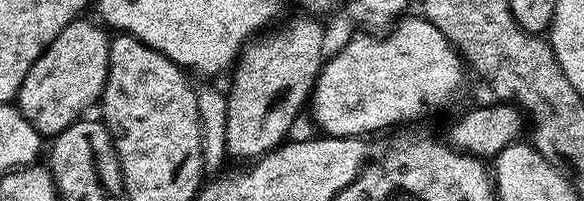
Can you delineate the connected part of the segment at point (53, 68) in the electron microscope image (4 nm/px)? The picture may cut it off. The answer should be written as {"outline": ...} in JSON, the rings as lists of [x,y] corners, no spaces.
{"outline":[[[86,18],[73,19],[67,27],[60,29],[60,37],[56,37],[56,41],[52,41],[48,45],[48,49],[44,49],[44,53],[32,65],[32,69],[28,69],[18,90],[16,100],[18,112],[30,122],[32,129],[36,129],[44,137],[58,135],[64,129],[68,129],[68,125],[77,123],[79,119],[83,118],[84,113],[89,112],[86,110],[93,103],[95,106],[101,100],[102,91],[106,88],[111,36],[101,22],[95,21],[93,18],[91,18],[92,20]]]}

